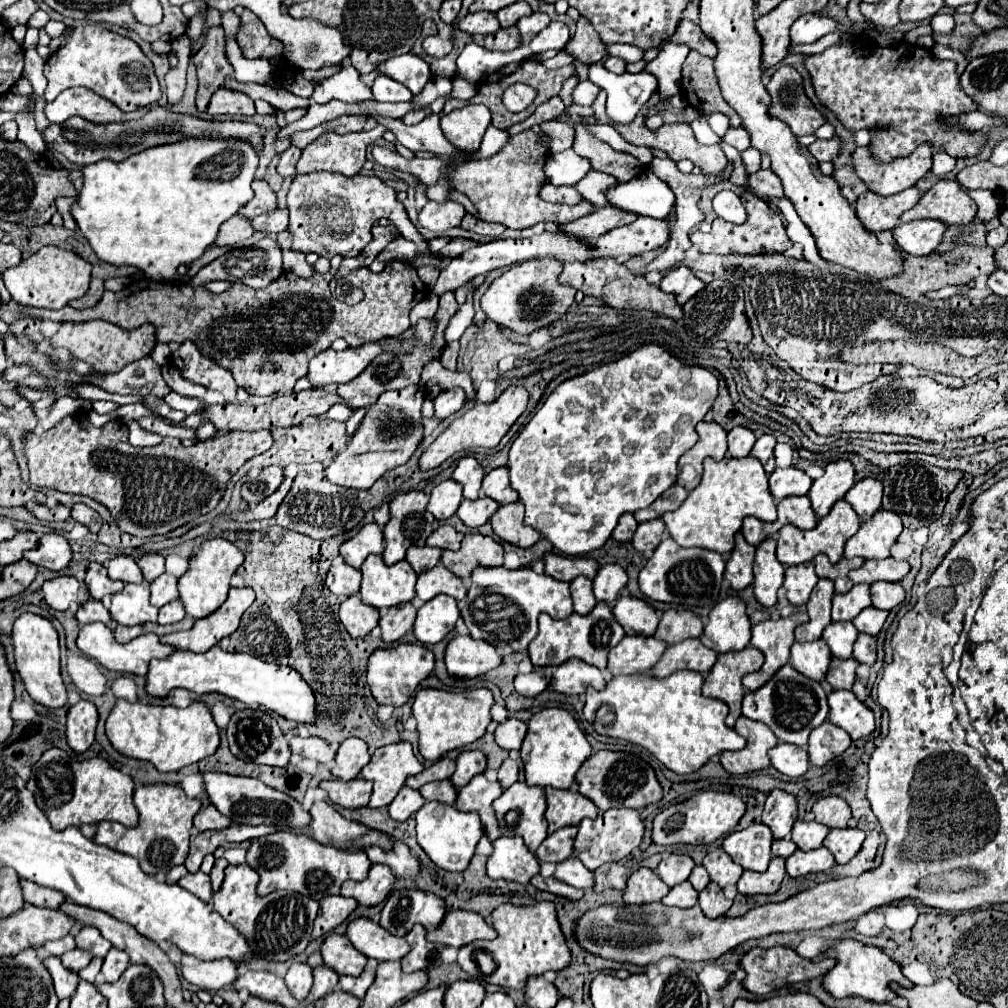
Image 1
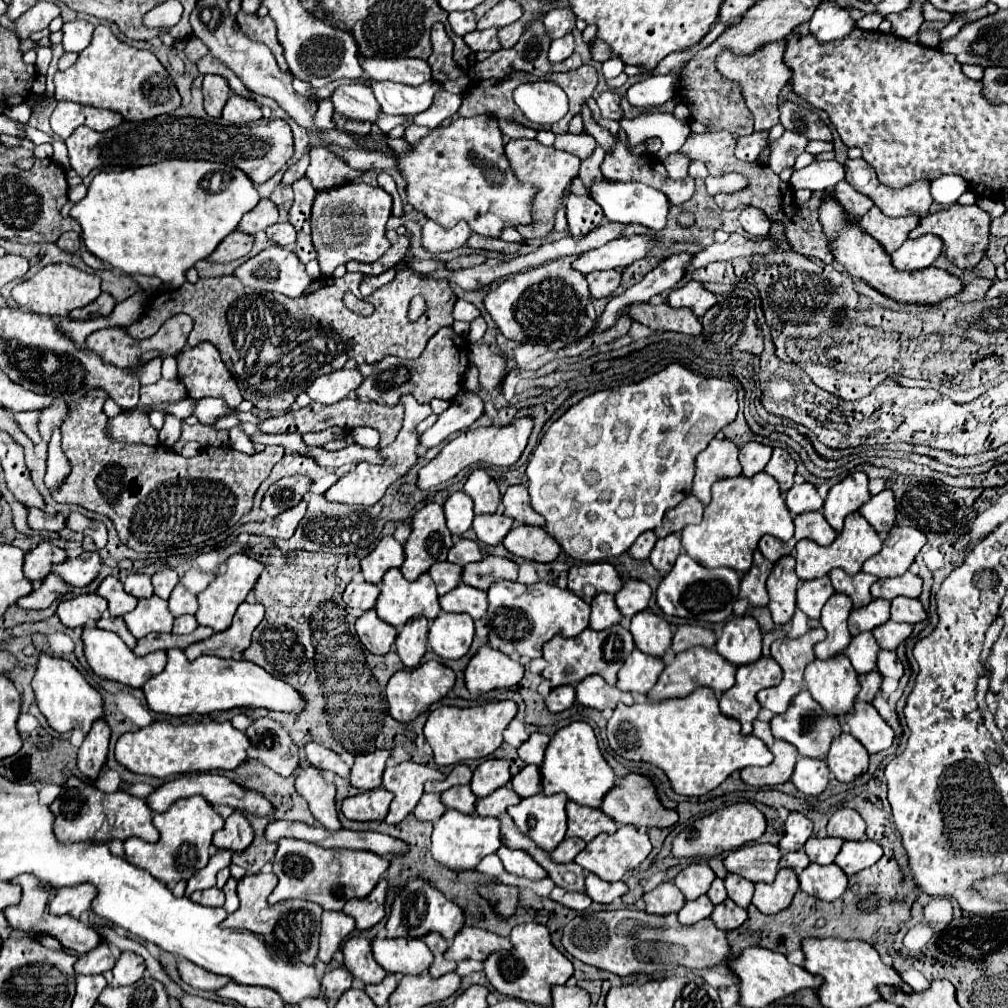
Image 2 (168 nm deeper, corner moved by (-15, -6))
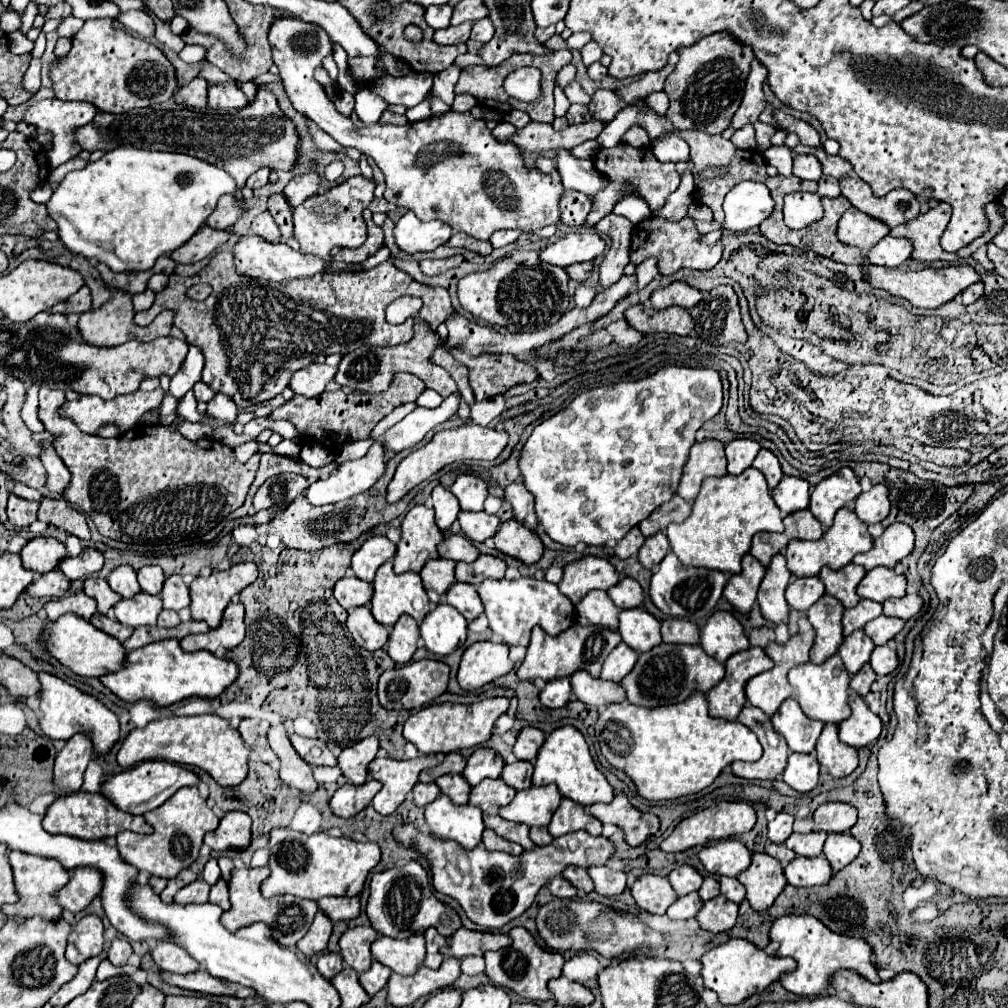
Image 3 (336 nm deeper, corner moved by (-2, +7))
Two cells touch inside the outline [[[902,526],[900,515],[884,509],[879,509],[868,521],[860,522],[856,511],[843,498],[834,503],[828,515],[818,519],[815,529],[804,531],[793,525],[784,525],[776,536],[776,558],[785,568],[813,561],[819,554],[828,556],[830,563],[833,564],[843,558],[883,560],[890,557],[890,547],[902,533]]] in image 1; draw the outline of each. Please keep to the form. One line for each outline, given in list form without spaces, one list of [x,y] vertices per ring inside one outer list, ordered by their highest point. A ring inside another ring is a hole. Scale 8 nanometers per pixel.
[[[844,498],[840,499],[840,501],[834,503],[828,515],[818,519],[815,529],[804,531],[798,527],[793,527],[793,525],[784,525],[776,536],[776,558],[785,568],[813,561],[814,557],[819,554],[828,556],[830,563],[836,564],[843,559],[845,543],[856,535],[860,527],[861,522],[856,511],[852,509],[848,502],[844,501]]]
[[[879,509],[876,514],[861,522],[861,527],[845,543],[843,558],[883,560],[890,557],[890,547],[902,533],[902,518],[893,511]]]

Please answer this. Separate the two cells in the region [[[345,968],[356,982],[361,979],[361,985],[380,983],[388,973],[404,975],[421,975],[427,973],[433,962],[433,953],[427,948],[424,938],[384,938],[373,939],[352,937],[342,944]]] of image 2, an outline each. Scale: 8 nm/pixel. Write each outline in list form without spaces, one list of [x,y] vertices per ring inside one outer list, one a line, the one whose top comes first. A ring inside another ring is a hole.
[[[363,937],[346,939],[342,944],[345,968],[356,982],[361,979],[361,985],[380,983],[388,974],[383,967],[375,961],[371,941]]]
[[[375,938],[371,947],[378,965],[399,977],[427,973],[434,959],[424,938]]]

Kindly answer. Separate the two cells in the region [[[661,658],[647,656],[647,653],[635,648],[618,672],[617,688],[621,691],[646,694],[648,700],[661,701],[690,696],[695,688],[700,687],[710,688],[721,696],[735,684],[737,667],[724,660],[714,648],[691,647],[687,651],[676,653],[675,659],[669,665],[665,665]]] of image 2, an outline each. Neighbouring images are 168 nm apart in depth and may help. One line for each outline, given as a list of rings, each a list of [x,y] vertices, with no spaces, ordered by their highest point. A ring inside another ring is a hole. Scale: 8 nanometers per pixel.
[[[691,647],[687,651],[676,653],[675,659],[669,665],[665,665],[659,680],[646,695],[648,700],[652,701],[671,700],[672,698],[690,696],[695,688],[706,687],[721,696],[724,691],[728,691],[735,684],[736,670],[737,667],[724,660],[714,648]]]
[[[635,648],[618,672],[617,688],[621,691],[649,693],[665,669],[661,658],[647,656],[647,653]]]

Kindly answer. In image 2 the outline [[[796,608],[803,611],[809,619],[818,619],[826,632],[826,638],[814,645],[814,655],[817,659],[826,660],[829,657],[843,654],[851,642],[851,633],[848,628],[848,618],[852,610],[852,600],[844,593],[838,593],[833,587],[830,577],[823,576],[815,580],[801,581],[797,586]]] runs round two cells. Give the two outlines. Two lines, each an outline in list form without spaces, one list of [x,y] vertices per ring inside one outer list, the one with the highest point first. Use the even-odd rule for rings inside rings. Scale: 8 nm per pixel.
[[[830,577],[801,581],[797,586],[796,608],[803,611],[809,619],[820,619],[822,609],[829,597],[836,593]]]
[[[836,592],[829,597],[819,619],[826,638],[814,645],[817,659],[826,660],[843,654],[847,645],[850,645],[852,636],[848,628],[848,618],[851,610],[852,600],[848,595]]]

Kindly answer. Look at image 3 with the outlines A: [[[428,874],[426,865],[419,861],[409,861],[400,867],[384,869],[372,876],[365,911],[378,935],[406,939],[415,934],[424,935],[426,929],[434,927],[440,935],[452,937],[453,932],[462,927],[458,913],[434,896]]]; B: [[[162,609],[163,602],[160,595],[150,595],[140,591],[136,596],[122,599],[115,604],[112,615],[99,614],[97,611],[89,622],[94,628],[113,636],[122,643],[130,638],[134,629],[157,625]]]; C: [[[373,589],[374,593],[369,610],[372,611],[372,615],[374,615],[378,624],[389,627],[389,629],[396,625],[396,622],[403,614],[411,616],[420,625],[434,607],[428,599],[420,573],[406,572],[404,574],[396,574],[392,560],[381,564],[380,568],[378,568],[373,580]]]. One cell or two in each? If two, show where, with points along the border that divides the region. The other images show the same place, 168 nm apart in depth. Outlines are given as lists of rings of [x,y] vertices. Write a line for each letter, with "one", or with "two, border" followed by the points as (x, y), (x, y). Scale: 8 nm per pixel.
A: one
B: two, border (111, 615), (122, 623), (133, 629)
C: one

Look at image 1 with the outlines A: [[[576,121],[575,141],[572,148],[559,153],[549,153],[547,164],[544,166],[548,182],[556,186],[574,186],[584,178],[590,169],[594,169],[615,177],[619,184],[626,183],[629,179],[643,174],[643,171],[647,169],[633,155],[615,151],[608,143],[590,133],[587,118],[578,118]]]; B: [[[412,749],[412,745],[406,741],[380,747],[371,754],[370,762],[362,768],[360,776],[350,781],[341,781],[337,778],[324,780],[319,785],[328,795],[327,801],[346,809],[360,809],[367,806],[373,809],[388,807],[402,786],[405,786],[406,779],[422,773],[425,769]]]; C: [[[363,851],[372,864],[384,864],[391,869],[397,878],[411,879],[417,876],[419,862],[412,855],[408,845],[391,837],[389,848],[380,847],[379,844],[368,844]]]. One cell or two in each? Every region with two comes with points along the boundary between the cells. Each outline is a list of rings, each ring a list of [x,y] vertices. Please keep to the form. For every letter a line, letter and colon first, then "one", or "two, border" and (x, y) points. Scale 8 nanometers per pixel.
A: two, border (571, 149), (580, 157), (585, 158), (591, 168)
B: two, border (360, 776), (372, 784), (369, 805)
C: one

